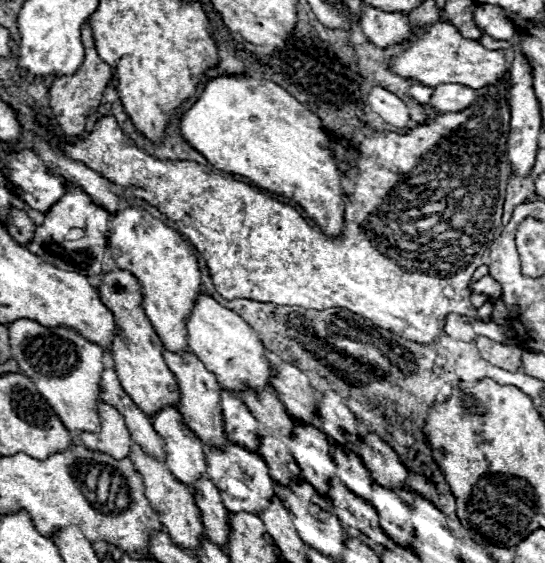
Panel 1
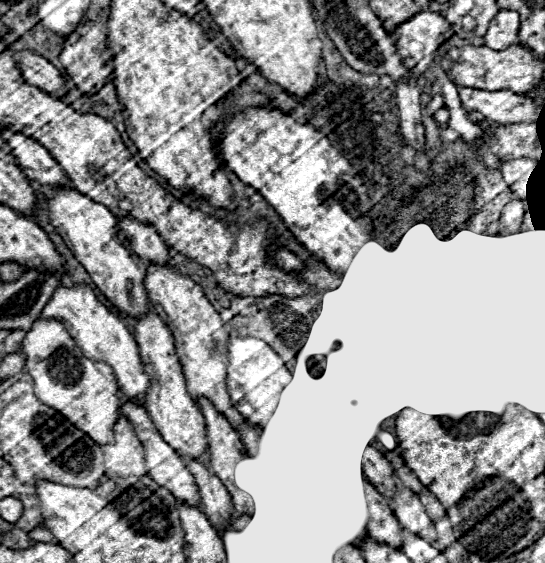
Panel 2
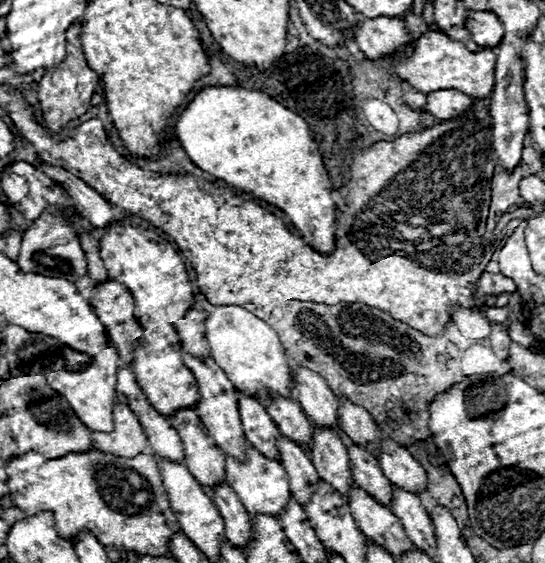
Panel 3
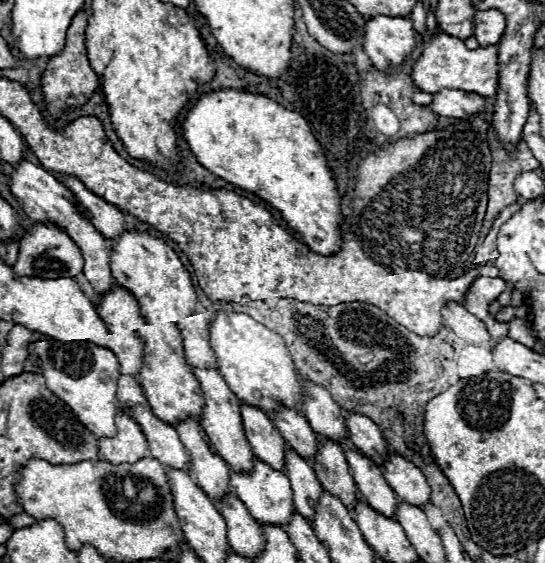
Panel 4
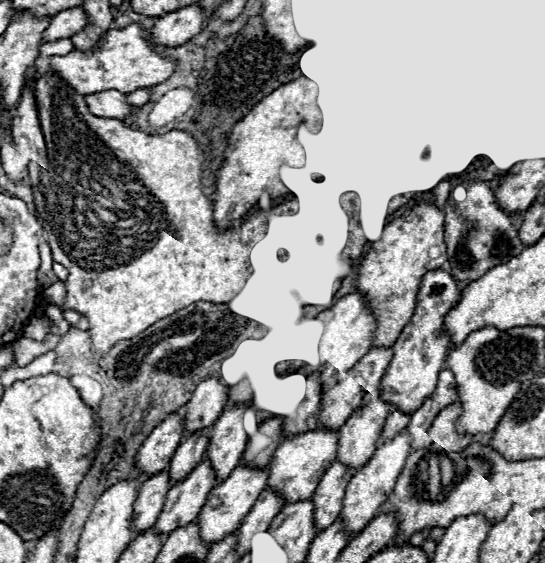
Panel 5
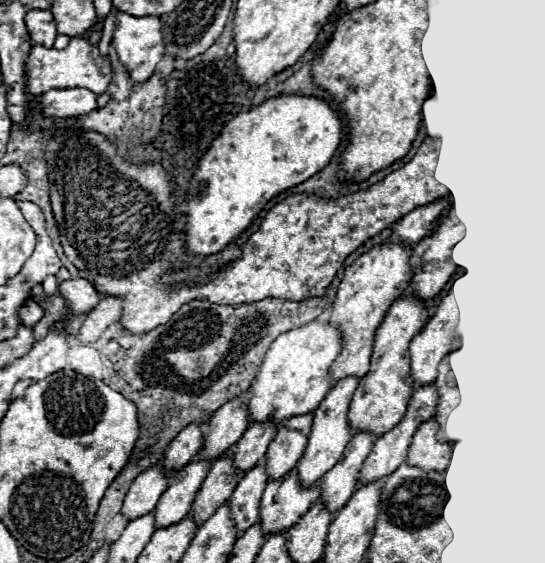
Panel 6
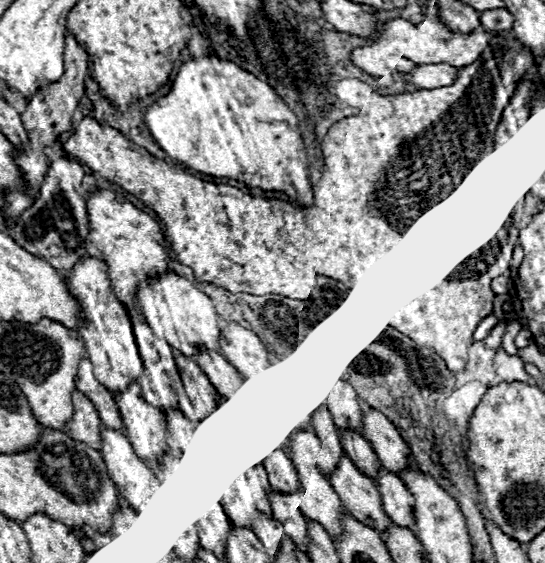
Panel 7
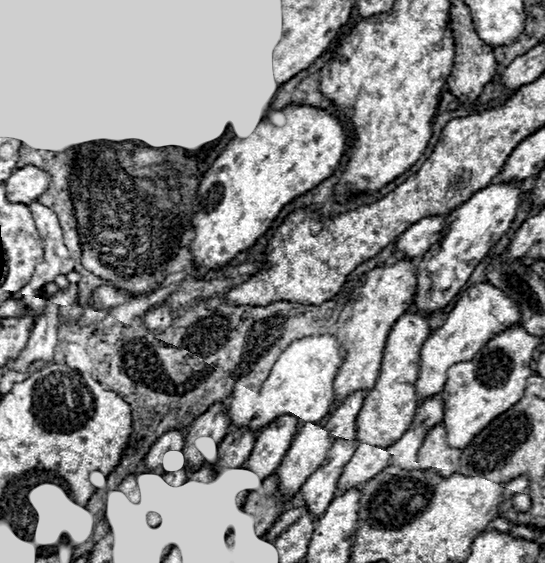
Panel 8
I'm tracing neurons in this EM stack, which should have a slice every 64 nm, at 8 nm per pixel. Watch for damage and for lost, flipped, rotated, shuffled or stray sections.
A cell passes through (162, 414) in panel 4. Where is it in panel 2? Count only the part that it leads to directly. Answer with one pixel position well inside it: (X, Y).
(172, 409)

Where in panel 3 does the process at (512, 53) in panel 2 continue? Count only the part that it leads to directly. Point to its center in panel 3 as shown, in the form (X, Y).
(436, 64)

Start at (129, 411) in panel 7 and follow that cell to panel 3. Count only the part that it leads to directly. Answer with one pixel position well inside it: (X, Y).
(205, 459)

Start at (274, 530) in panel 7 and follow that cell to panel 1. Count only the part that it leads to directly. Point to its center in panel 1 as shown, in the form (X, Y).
(293, 550)

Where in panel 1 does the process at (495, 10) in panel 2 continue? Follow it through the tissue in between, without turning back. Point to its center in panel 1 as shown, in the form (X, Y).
(459, 10)

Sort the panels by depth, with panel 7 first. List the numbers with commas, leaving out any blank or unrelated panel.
7, 5, 1, 3, 4, 6, 8, 2

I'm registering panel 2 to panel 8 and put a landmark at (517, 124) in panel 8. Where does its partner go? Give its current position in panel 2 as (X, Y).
(39, 120)

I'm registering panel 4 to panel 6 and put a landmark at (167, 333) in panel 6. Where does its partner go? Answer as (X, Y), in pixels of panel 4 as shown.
(390, 331)

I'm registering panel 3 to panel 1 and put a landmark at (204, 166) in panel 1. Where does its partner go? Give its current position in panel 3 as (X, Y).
(191, 171)

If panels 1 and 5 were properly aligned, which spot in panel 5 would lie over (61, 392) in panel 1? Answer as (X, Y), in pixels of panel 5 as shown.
(491, 398)

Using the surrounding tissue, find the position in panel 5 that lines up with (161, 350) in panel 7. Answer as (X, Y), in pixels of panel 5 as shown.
(360, 369)

